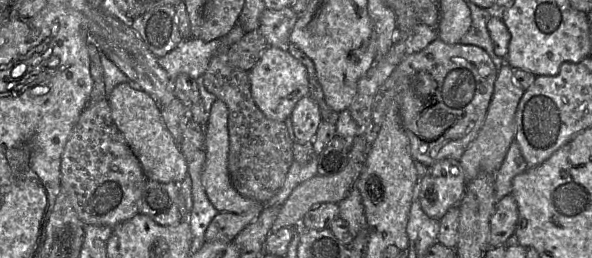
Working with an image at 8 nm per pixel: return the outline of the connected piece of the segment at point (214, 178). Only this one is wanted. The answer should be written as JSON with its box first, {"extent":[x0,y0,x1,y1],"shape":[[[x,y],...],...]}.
{"extent":[201,99,264,214],"shape":[[[216,99],[212,105],[207,125],[205,126],[205,163],[202,170],[201,182],[210,202],[219,213],[242,214],[256,204],[264,203],[240,195],[233,187],[228,170],[229,150],[228,108],[222,100]]]}

